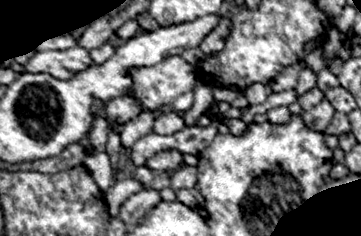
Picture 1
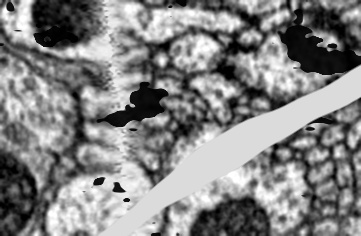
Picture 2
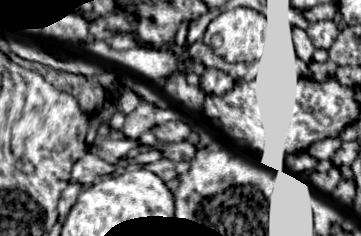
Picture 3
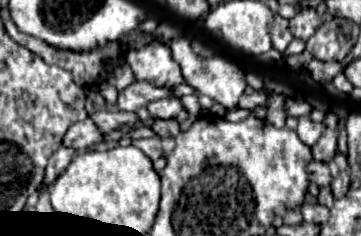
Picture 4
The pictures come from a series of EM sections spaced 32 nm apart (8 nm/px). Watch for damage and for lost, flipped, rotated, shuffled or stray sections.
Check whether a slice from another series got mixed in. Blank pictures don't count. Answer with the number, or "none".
none

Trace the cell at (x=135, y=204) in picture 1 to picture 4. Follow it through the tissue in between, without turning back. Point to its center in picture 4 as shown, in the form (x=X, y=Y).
(x=81, y=136)

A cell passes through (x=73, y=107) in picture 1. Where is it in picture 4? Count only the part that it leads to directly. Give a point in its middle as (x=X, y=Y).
(x=74, y=3)

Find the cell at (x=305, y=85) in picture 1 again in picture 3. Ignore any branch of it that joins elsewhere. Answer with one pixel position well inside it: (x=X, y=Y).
(x=350, y=150)

